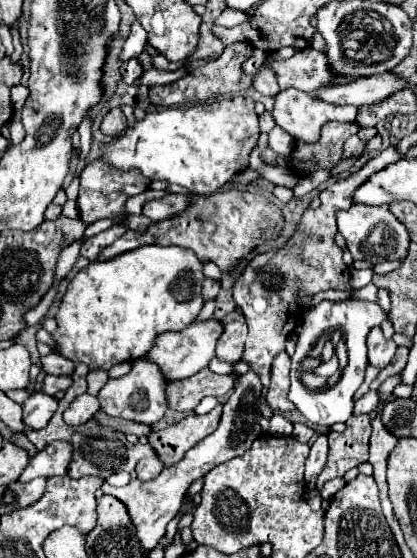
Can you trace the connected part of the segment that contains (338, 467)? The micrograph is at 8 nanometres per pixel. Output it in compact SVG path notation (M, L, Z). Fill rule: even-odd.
M351 416L345 432L329 432L329 460L323 472L317 478L317 492L321 492L323 484L331 478L343 476L349 468L367 462L369 454L369 436L371 436L371 416Z

